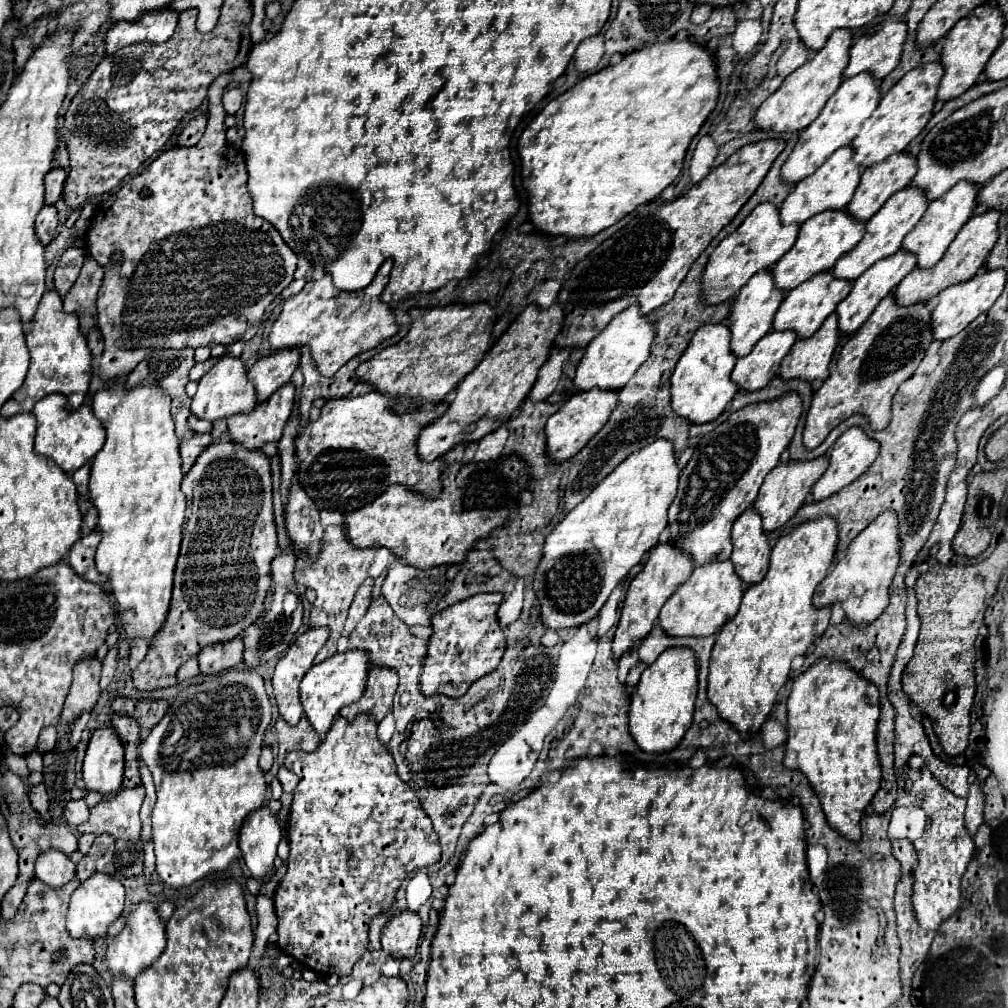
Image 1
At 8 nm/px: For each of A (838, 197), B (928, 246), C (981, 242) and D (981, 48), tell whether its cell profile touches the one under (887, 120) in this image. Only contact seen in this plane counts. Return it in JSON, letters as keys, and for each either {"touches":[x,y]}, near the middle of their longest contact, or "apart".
{"A":{"touches":[854,156]},"B":"apart","C":"apart","D":{"touches":[940,81]}}

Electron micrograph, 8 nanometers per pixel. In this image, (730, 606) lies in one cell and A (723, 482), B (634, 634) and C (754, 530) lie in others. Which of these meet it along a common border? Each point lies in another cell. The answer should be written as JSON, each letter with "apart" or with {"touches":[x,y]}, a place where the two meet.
{"A":{"touches":[711,560]},"B":{"touches":[673,592]},"C":{"touches":[737,573]}}

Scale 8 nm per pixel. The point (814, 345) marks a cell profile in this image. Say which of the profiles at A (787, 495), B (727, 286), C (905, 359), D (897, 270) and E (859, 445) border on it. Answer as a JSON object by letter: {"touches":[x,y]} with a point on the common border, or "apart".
{"A":"apart","B":"apart","C":{"touches":[828,370]},"D":{"touches":[838,323]},"E":"apart"}

